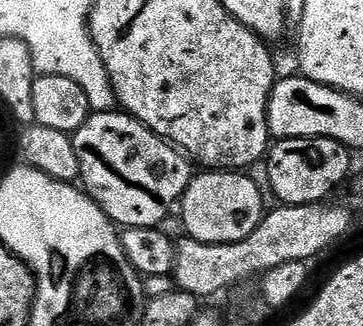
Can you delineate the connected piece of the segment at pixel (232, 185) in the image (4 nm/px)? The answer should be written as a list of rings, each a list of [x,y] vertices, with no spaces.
[[[205,170],[194,175],[189,188],[179,201],[179,212],[189,228],[197,228],[196,239],[206,242],[242,240],[259,226],[267,203],[261,197],[261,188],[237,170]]]

